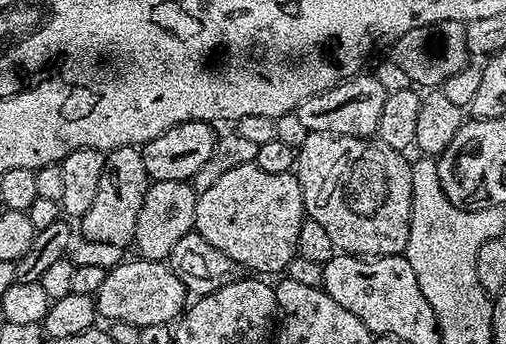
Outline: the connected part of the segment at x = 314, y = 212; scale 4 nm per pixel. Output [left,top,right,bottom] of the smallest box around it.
[295,132,411,258]

